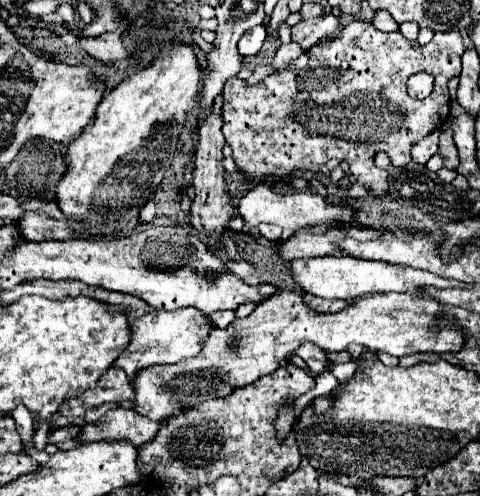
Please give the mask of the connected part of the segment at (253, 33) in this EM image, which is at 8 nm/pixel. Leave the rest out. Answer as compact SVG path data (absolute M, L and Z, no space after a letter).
M258 25L258 27L254 27L254 29L248 29L248 31L242 35L242 39L238 41L238 51L240 51L240 55L244 55L244 57L256 55L256 53L262 49L264 41L266 41L264 37L266 37L266 27L264 27L264 25Z

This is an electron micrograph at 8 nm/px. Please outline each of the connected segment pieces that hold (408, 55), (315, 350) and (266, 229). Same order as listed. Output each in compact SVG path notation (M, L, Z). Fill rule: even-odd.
M352 21L342 27L332 39L320 41L308 51L310 63L306 69L280 69L256 85L248 85L238 77L230 77L224 85L224 127L226 143L232 147L232 157L240 171L248 177L278 175L284 177L294 169L318 171L330 159L346 161L356 181L372 187L370 197L382 197L388 185L388 173L374 165L374 155L384 151L394 167L412 161L410 149L416 141L440 129L450 113L448 81L460 75L460 57L464 53L460 31L436 33L428 45L408 41L402 33L382 33L366 21ZM414 73L432 73L436 77L434 91L426 99L412 99L406 93L406 81Z
M302 343L302 347L298 347L294 351L294 355L298 355L312 373L320 373L328 367L328 359L326 359L324 351L320 347L316 347L314 343Z
M262 223L258 229L260 229L260 235L262 235L264 239L268 239L270 243L276 243L278 239L282 239L282 229L276 227L276 225L266 225L266 223Z

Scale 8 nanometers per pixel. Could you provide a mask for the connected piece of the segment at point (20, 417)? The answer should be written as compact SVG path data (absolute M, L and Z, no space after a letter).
M18 405L14 409L12 417L16 421L16 431L20 431L20 439L24 443L24 453L28 453L30 457L34 457L39 464L48 462L48 457L51 457L51 455L44 453L44 450L39 451L38 449L34 449L34 441L32 441L34 427L40 421L38 415L32 415L32 411L28 411L24 405Z

